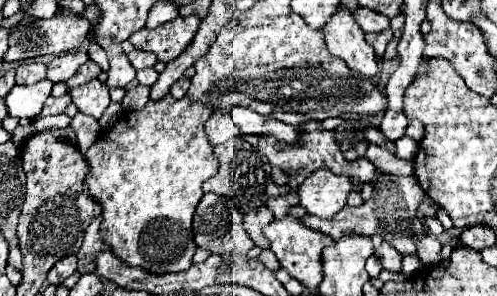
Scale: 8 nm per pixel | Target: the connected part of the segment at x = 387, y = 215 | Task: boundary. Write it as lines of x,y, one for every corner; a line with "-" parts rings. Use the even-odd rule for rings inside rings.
376,173
372,197
364,205
344,207
330,219
306,215
302,221
308,227
324,231
332,239
340,239
342,231
356,231
360,235
376,235
378,233
378,235
382,235
384,241
388,241
402,255
412,255
412,253
416,253
416,239
420,239
426,233
424,221
418,215
418,205
424,199
424,195
426,193
422,193
422,187
416,177
396,177
396,175
388,175
388,173

